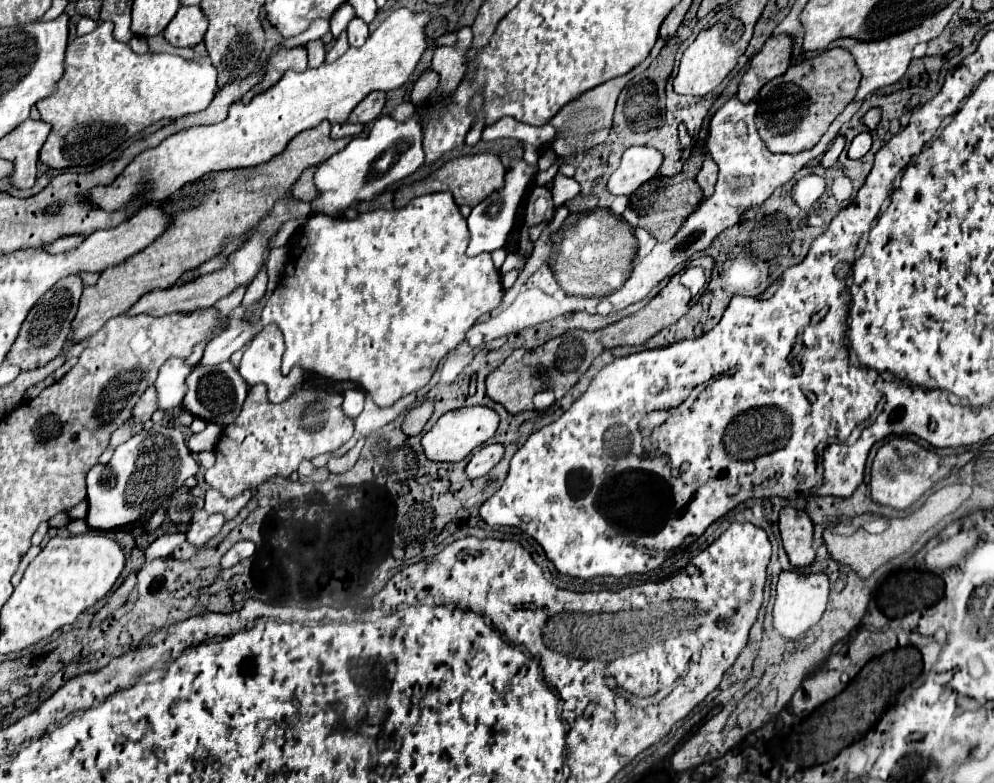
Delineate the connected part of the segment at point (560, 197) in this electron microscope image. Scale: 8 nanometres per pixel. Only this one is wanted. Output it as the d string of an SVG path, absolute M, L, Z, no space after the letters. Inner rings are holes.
M558 173L552 181L552 195L554 195L554 205L560 207L564 201L576 197L580 193L580 183L570 179L570 177L564 177L562 173Z

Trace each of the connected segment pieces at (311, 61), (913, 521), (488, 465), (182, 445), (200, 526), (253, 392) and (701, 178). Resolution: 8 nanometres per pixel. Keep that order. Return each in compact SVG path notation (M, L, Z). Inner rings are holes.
M320 39L316 41L308 41L306 43L306 49L308 49L308 67L318 67L324 63L324 57L326 57L326 47Z
M954 483L954 485L946 485L942 489L938 489L936 493L932 493L926 503L916 509L912 515L908 517L898 517L898 519L892 519L888 529L878 533L878 535L872 535L864 529L858 529L856 533L852 535L836 535L832 531L832 527L826 527L824 529L824 541L828 545L828 551L830 555L838 561L838 563L844 563L844 565L850 565L860 577L870 577L880 565L884 565L886 561L906 553L918 539L924 531L928 531L930 527L934 527L940 519L944 519L948 513L956 511L968 497L972 495L972 487L966 485L966 483Z
M490 443L490 445L484 445L480 447L480 451L476 451L466 467L466 475L470 479L476 479L476 477L482 477L486 475L494 465L500 463L500 459L504 457L504 445L500 443Z
M154 425L122 443L106 465L94 465L88 471L88 515L86 523L96 531L132 525L152 515L182 483L196 475L198 463L186 447L186 441L176 427Z
M197 509L190 522L190 527L188 527L188 541L196 547L202 547L210 537L214 537L222 525L224 525L224 515L208 515L206 521L201 519L201 510Z
M264 385L250 387L244 407L234 423L224 427L216 445L216 465L206 471L206 483L232 499L244 489L258 487L274 475L290 477L302 459L312 459L322 453L332 453L352 437L354 421L342 411L342 395L332 393L328 399L310 405L306 391L298 389L284 403L268 403ZM308 423L320 423L306 427Z
M706 157L704 159L704 165L702 165L700 173L698 173L698 185L704 191L704 199L708 199L712 195L714 185L716 185L716 177L718 177L718 167L712 161L712 157Z

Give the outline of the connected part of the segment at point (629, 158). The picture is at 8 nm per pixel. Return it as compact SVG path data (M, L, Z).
M628 147L620 167L608 181L612 195L632 195L642 183L652 179L662 165L662 153L652 147Z

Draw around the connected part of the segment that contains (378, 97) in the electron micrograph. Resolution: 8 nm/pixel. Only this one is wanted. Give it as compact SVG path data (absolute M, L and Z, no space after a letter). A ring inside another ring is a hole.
M372 91L372 95L364 97L364 99L356 105L356 109L350 113L348 123L370 123L370 121L378 119L380 113L382 113L384 101L386 101L386 93L382 93L382 91Z

